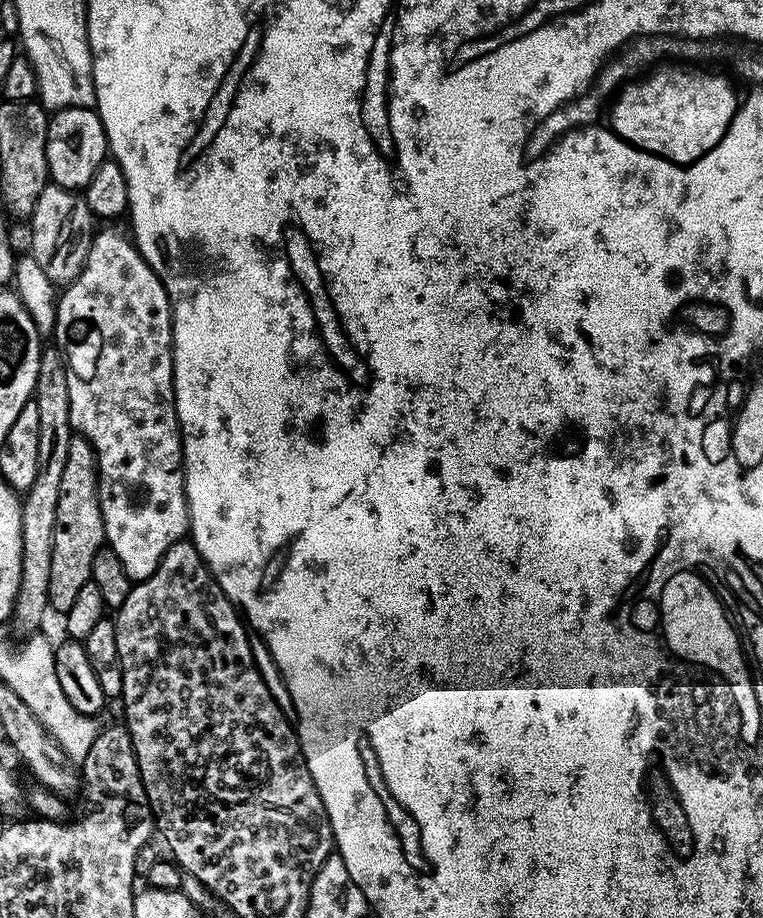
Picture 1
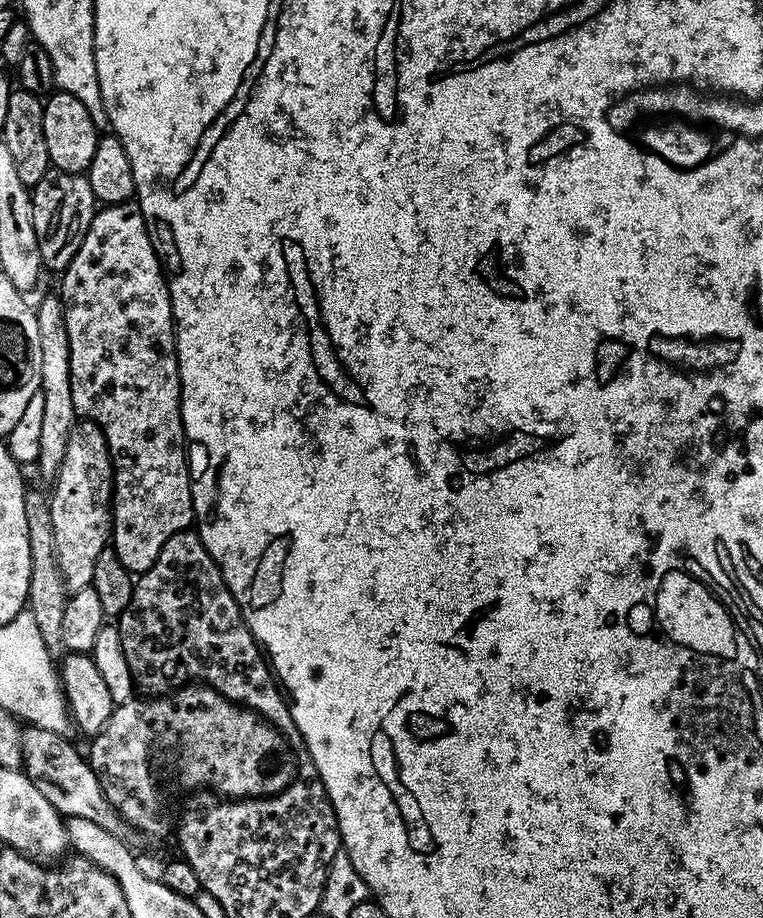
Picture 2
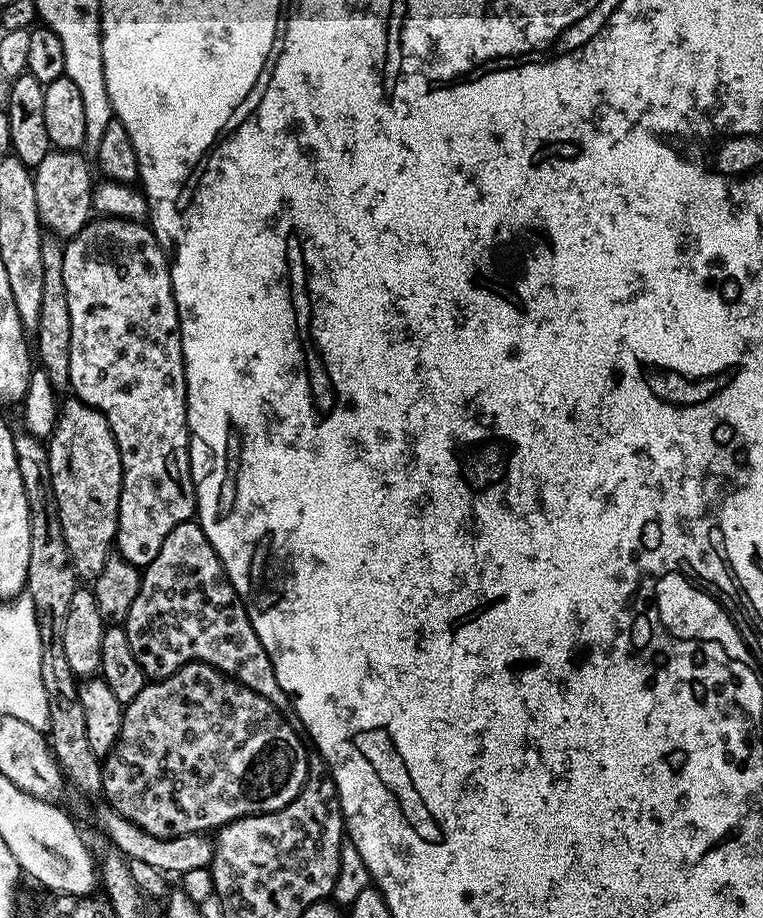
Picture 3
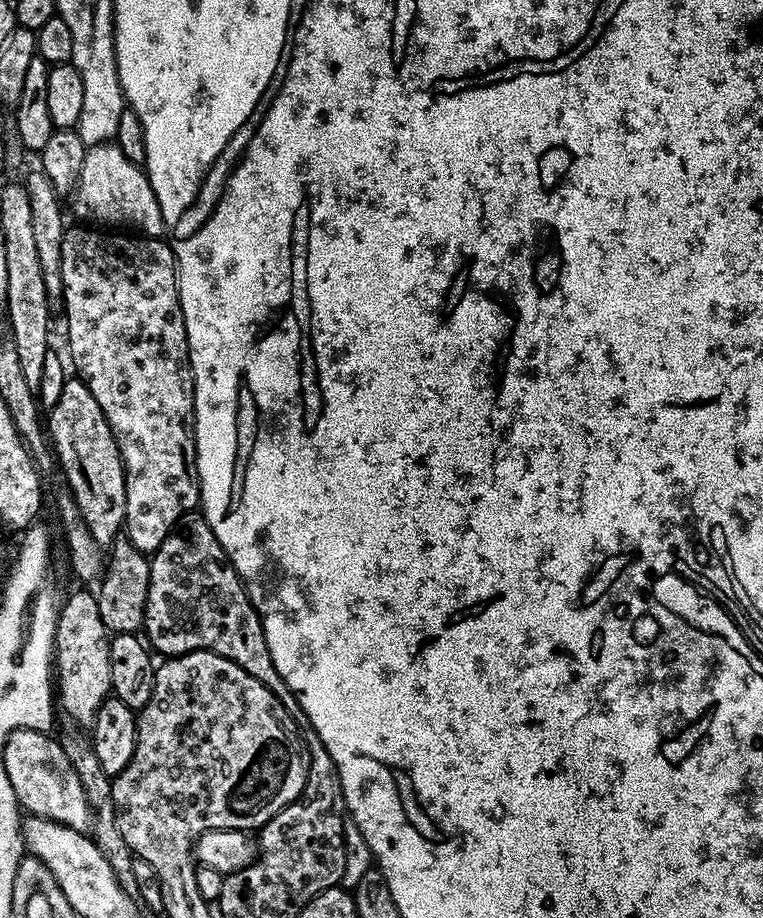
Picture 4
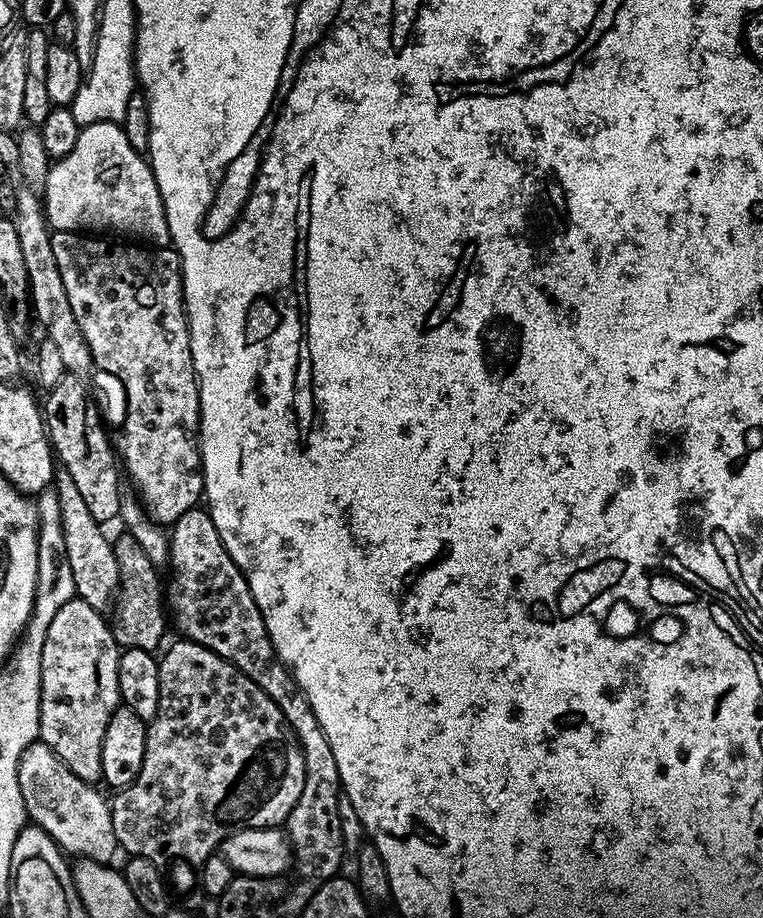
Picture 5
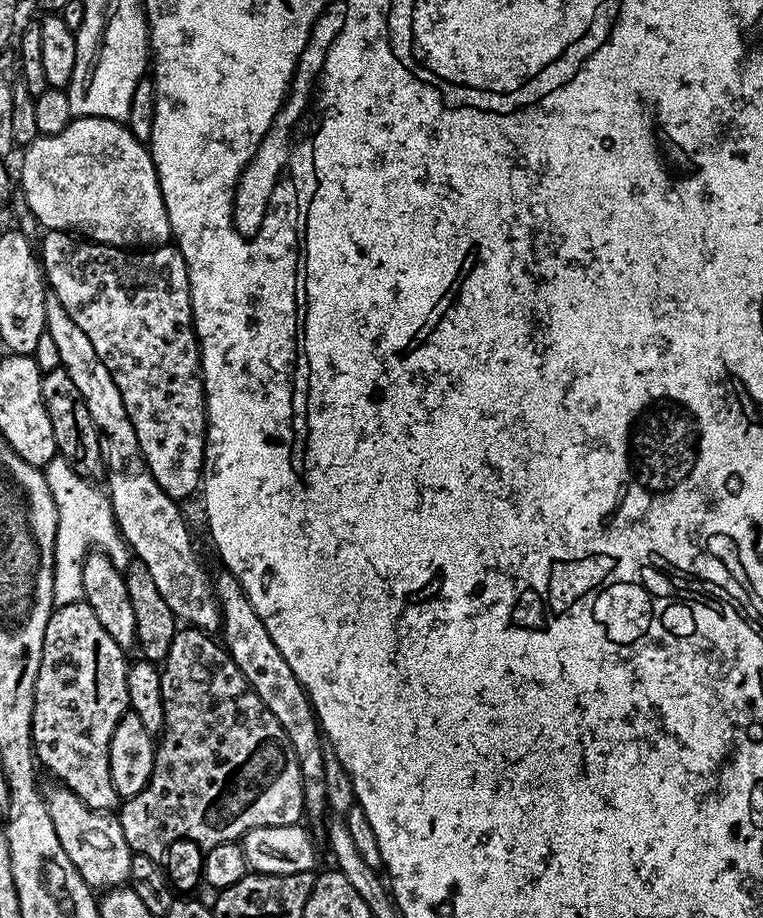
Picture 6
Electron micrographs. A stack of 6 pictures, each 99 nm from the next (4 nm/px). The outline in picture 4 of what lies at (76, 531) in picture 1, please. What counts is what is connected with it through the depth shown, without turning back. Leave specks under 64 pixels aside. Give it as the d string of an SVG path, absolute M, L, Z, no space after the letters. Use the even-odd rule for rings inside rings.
M79 378L65 379L62 395L58 402L50 409L46 416L46 432L50 437L50 444L54 449L58 468L64 471L68 479L66 488L71 492L74 502L81 512L81 520L90 532L90 537L101 546L107 546L121 535L126 514L126 482L124 481L124 463L120 460L120 451L116 445L114 434L108 425L108 419L102 414L102 406L94 402L94 394Z

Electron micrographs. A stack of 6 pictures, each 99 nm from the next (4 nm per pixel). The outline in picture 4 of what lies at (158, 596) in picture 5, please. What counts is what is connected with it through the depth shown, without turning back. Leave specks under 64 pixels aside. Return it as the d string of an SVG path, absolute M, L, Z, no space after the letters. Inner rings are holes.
M121 534L107 545L103 575L98 580L100 592L95 593L98 614L102 614L102 626L109 634L139 633L144 626L146 594L150 590L150 560L142 550Z

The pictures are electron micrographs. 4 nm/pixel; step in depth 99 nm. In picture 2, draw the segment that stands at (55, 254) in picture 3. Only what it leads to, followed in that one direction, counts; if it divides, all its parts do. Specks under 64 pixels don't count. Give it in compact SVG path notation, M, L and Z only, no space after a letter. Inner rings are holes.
M59 295L44 296L40 304L35 305L36 317L38 318L38 338L40 340L42 354L42 378L40 379L40 390L42 394L42 431L38 458L34 465L35 471L40 471L40 476L45 482L56 479L58 470L62 466L62 457L66 454L66 438L70 438L70 430L77 422L76 411L74 410L74 390L70 386L70 334L66 334L66 314L64 303Z

